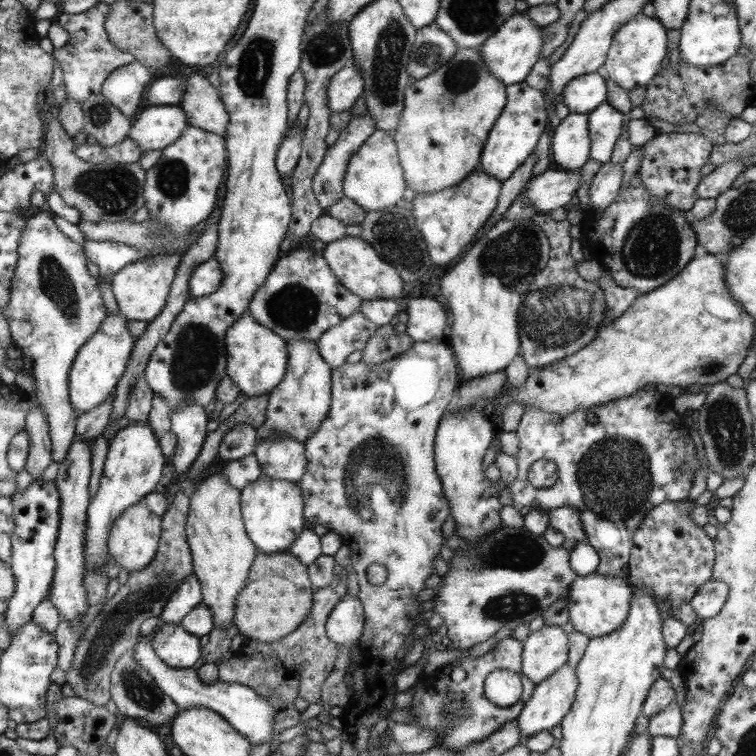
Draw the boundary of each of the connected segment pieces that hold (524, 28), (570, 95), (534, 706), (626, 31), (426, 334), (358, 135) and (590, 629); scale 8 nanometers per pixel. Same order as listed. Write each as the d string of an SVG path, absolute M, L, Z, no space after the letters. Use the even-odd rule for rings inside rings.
M517 13L511 16L494 36L488 38L479 51L483 61L487 63L487 69L494 74L500 82L507 86L524 82L531 68L538 62L539 54L543 46L542 30L544 27L536 26L530 15Z
M593 72L573 78L563 90L561 99L571 113L589 114L607 100L607 81Z
M563 666L562 669L557 670L546 681L542 681L535 685L535 692L532 693L530 700L523 708L523 713L516 719L520 735L522 735L522 743L525 739L550 731L555 726L562 724L563 720L570 713L571 706L575 702L575 694L579 688L579 677L575 670L575 666Z
M640 13L615 34L604 68L608 76L624 90L648 86L661 70L660 64L666 58L669 43L670 35L663 23L656 17Z
M418 292L405 302L403 313L410 316L405 333L415 342L440 340L448 326L448 314L440 302Z
M369 114L352 118L335 143L327 149L312 183L315 199L325 211L343 197L347 162L376 129Z
M595 572L578 577L571 586L570 596L567 598L570 624L573 630L585 634L589 639L612 634L618 630L630 616L631 599L634 597L634 588L626 575L617 575L614 578L604 578Z

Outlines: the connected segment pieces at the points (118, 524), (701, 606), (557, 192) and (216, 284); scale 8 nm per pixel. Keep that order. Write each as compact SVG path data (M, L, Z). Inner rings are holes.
M143 501L137 502L136 505L124 511L124 515L115 522L111 530L108 546L110 547L109 556L116 560L116 564L128 570L136 572L145 569L148 564L155 560L158 540L161 540L163 534L163 520Z
M711 579L695 593L695 597L689 603L700 621L703 621L718 616L728 596L730 596L730 587L727 583Z
M555 168L544 171L528 182L522 197L534 212L549 214L556 208L566 206L580 188L580 170L566 171Z
M213 256L192 270L188 280L189 293L191 297L207 296L219 289L223 280L223 268L220 267L219 260Z

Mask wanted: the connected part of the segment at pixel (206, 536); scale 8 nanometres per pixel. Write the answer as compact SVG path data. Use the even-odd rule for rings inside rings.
M206 474L197 483L197 491L191 498L187 519L187 541L194 558L194 573L202 583L203 600L210 609L216 628L227 628L235 620L239 594L250 583L251 566L260 553L255 542L247 534L242 512L242 492L227 481L226 475Z

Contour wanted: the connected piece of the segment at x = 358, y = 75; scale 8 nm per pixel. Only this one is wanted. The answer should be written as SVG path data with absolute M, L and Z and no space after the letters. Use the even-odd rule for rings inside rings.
M353 62L334 74L326 91L327 107L331 115L351 110L363 93L365 84L362 70Z

